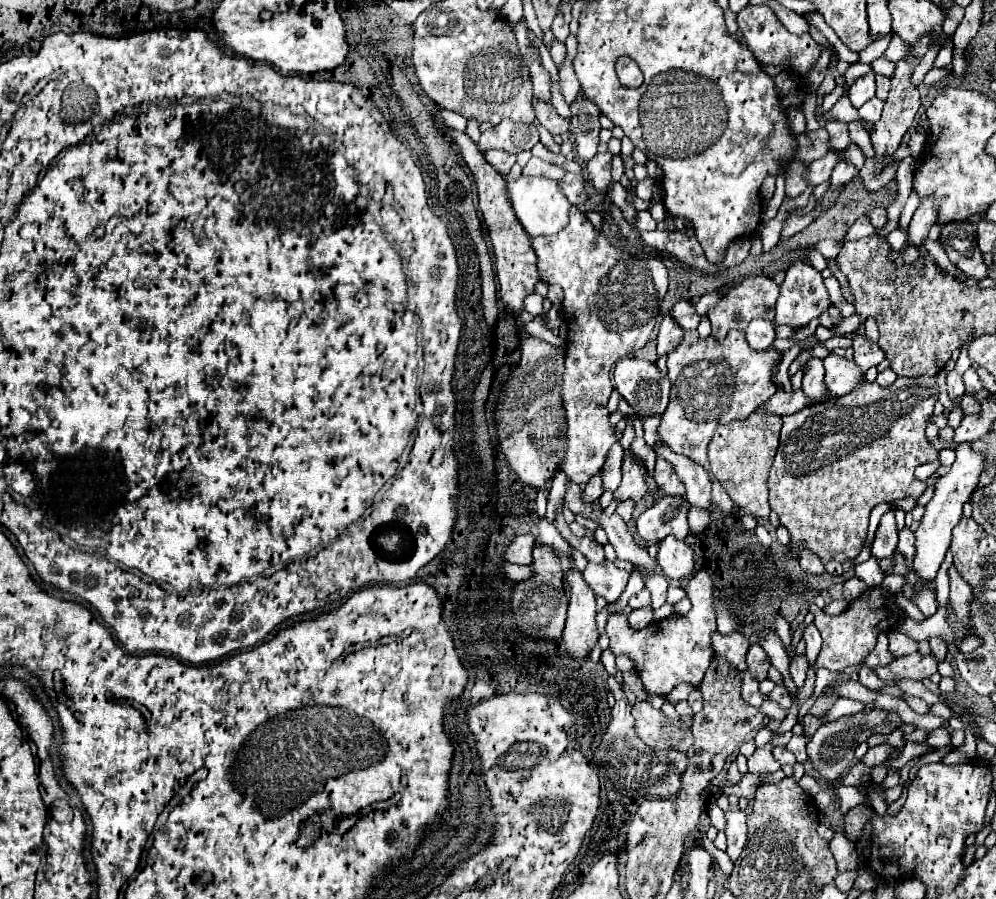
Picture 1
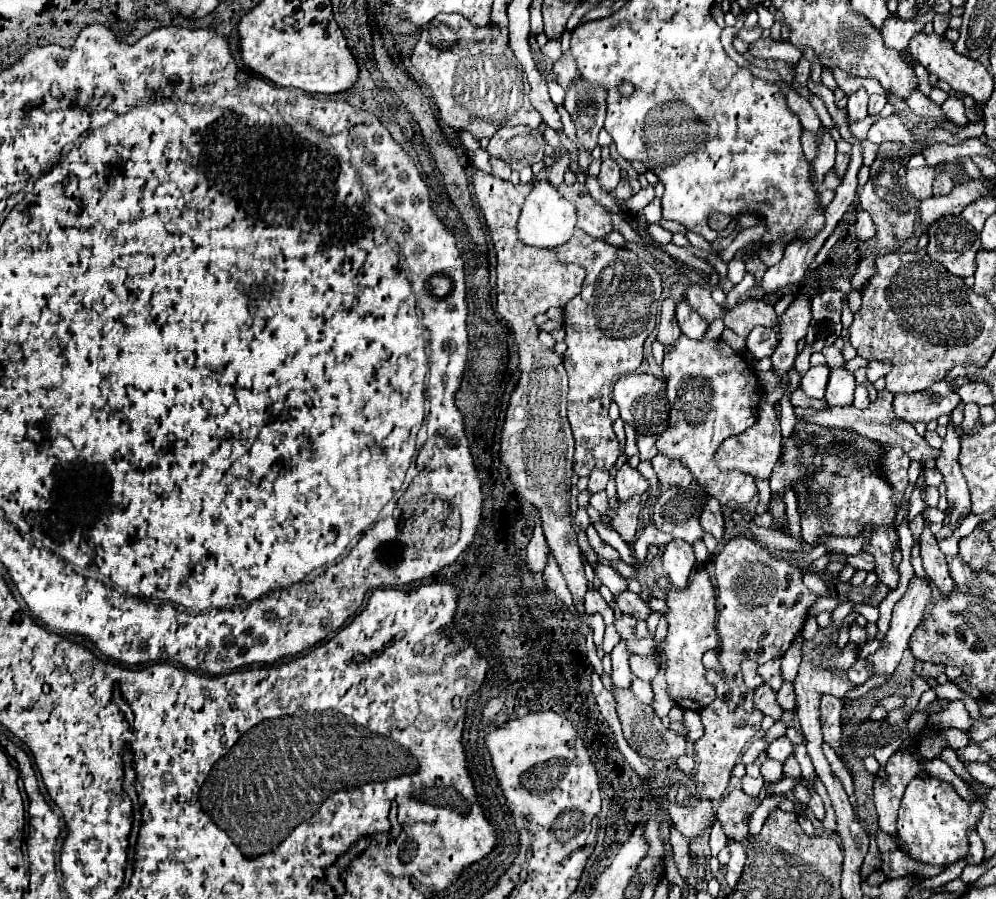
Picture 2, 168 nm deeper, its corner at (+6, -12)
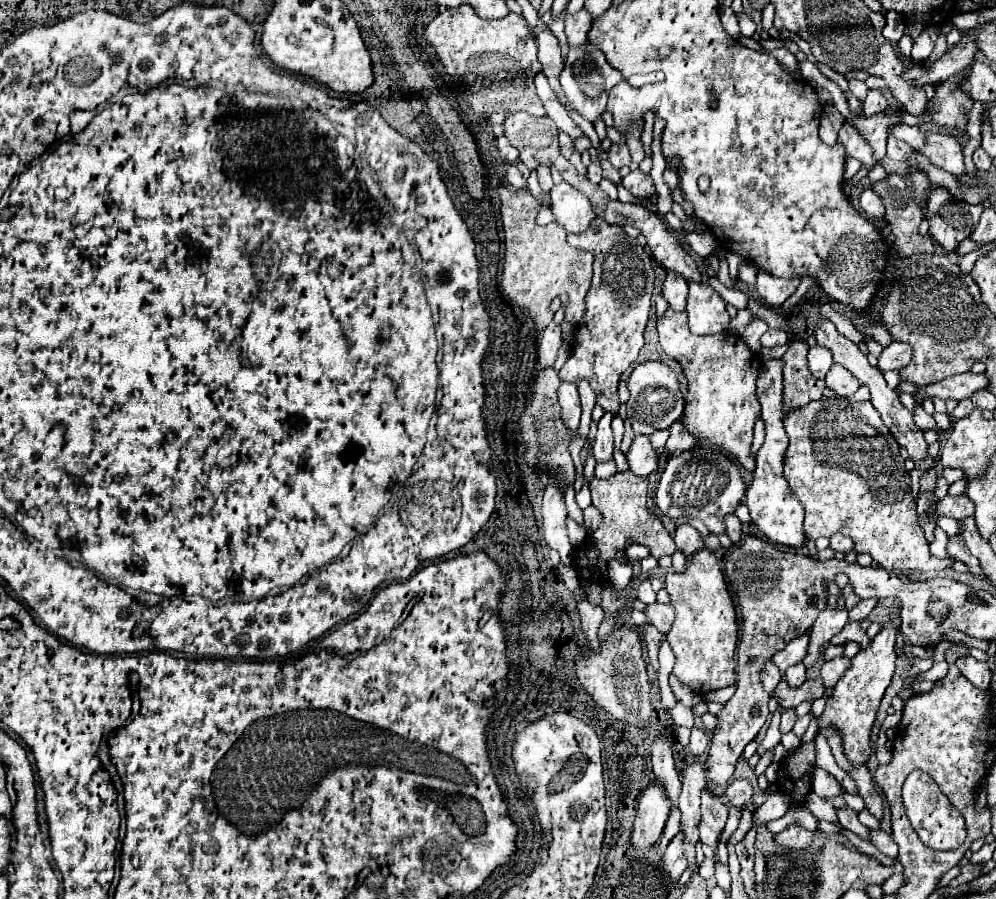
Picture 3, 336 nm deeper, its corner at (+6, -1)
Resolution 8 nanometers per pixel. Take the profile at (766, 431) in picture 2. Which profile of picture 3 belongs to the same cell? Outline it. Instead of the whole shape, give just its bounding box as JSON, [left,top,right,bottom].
[784,340,824,412]

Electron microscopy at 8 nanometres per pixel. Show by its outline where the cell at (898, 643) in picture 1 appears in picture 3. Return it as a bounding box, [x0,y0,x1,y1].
[820,656,850,688]

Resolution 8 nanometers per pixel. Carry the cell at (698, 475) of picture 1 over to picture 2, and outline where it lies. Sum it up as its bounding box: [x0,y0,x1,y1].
[702,497,724,541]

